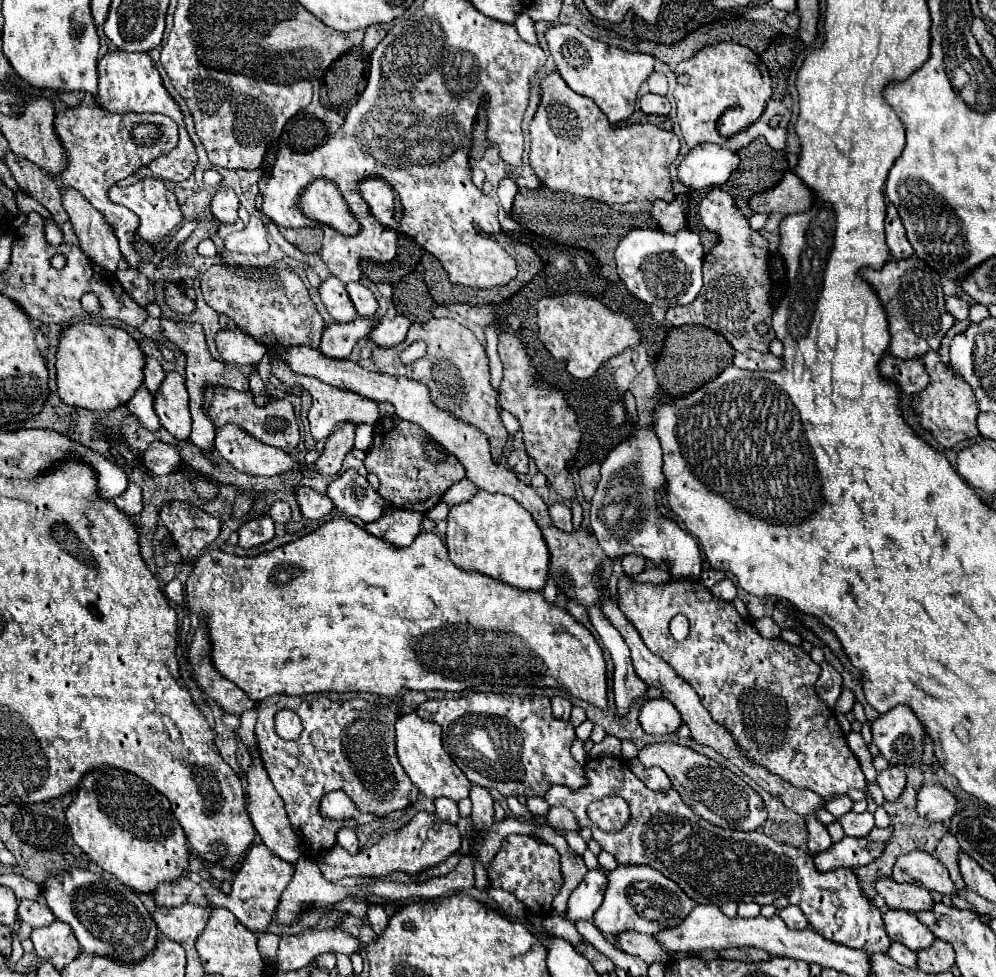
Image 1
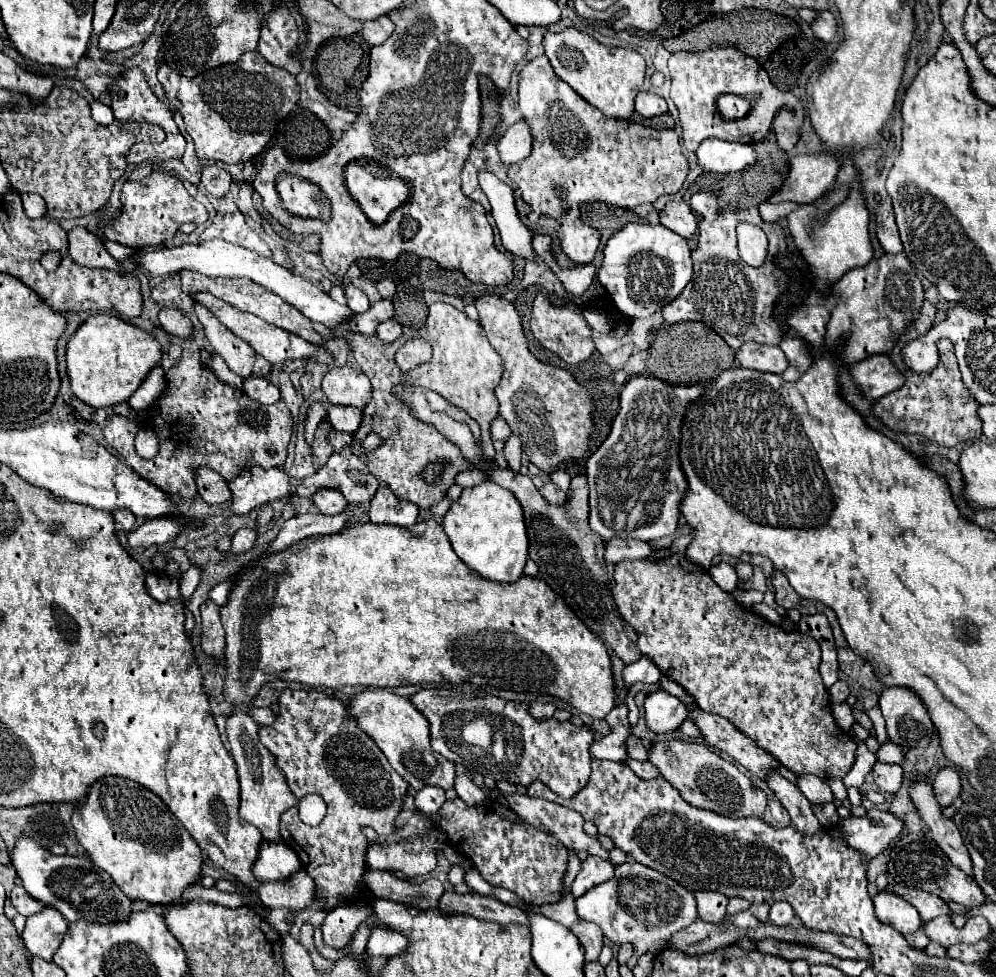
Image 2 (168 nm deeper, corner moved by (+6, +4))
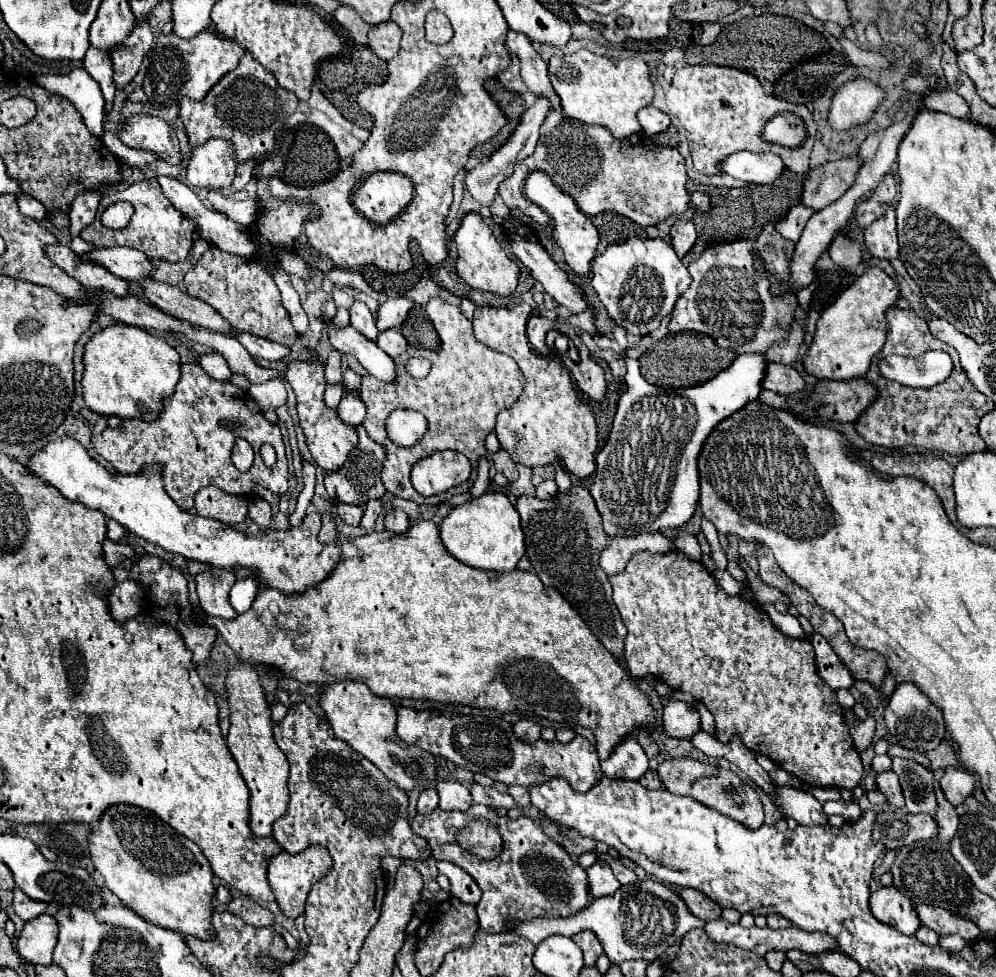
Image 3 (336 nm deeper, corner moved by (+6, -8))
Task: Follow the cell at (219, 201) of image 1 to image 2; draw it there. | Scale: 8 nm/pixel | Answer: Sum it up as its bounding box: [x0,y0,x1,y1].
[200,165,232,199]

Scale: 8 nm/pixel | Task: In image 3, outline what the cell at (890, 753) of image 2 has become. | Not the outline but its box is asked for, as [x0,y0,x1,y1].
[892,757,958,843]

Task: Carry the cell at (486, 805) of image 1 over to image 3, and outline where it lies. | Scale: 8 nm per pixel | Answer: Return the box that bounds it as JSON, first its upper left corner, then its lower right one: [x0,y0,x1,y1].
[436,781,472,811]

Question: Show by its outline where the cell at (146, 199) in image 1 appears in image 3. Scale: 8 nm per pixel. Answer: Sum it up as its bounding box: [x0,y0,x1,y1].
[80,181,196,263]

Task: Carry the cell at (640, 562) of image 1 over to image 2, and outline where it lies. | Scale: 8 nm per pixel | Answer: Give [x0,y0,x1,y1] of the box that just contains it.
[606,539,652,563]

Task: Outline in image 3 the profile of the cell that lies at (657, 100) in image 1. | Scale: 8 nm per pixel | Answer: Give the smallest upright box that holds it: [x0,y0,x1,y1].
[638,105,670,135]

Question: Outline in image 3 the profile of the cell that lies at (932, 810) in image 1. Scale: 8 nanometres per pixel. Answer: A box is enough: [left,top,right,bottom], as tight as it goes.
[940,767,976,807]

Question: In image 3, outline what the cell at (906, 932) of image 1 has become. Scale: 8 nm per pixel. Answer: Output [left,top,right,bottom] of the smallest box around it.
[870,885,920,935]

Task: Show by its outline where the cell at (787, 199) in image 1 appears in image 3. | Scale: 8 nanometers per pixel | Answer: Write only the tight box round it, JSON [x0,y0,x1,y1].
[802,155,862,211]

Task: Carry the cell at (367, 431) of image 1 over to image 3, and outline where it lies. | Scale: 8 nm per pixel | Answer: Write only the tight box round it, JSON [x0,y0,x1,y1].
[336,391,366,425]

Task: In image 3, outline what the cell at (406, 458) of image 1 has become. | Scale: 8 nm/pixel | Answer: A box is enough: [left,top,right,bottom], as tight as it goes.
[360,299,524,505]

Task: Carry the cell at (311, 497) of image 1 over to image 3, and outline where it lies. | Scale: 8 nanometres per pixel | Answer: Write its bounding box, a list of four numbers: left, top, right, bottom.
[334,501,364,527]

